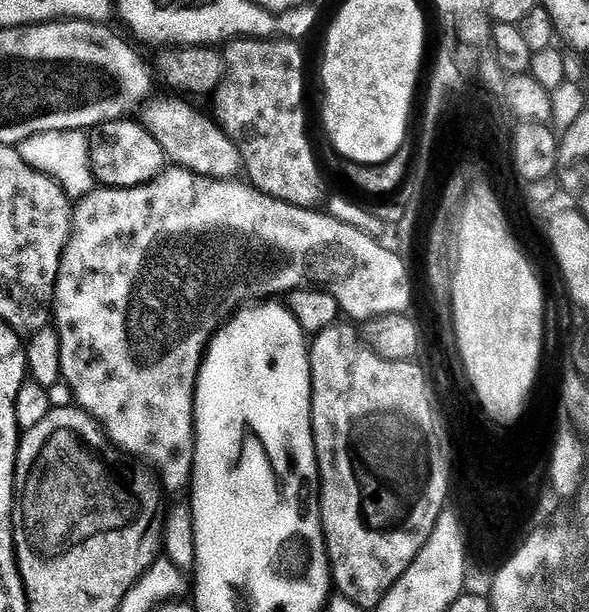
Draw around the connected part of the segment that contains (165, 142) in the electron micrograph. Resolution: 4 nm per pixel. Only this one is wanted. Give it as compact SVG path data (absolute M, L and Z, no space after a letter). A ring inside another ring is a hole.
M156 98L144 110L142 125L158 140L165 159L181 170L189 170L203 178L232 180L244 170L238 148L211 117L198 114L188 103L170 98ZM212 121L212 122L211 122Z

